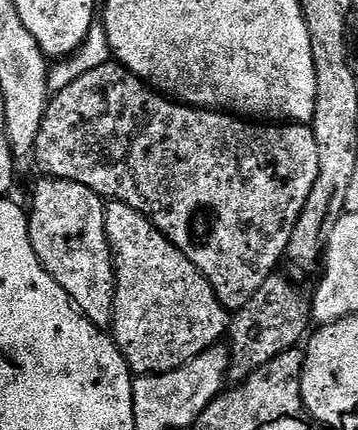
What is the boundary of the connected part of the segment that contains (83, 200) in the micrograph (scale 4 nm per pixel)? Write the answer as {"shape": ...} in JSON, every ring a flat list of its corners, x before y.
{"shape":[[38,178,33,208,28,208,29,236,35,257,56,281,70,303,102,329,113,321,113,251,107,241,105,203,87,185,66,179]]}

